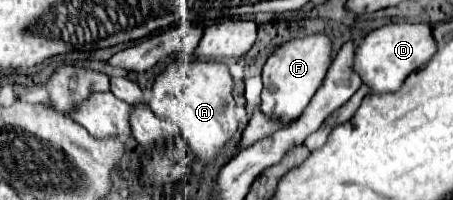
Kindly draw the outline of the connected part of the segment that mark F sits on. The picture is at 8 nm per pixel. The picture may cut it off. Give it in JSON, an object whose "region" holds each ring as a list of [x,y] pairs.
{"region":[[[306,35],[300,39],[290,39],[276,47],[276,51],[268,57],[262,71],[262,105],[260,109],[274,119],[298,119],[302,111],[308,107],[314,93],[322,87],[326,71],[332,63],[332,41],[322,35]]]}

